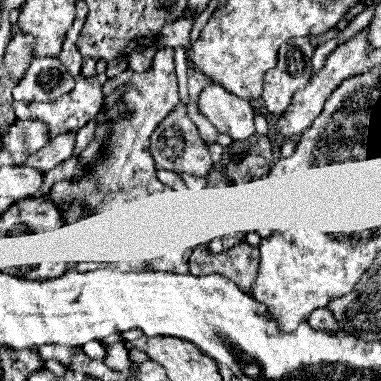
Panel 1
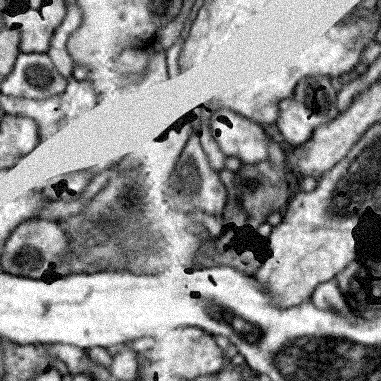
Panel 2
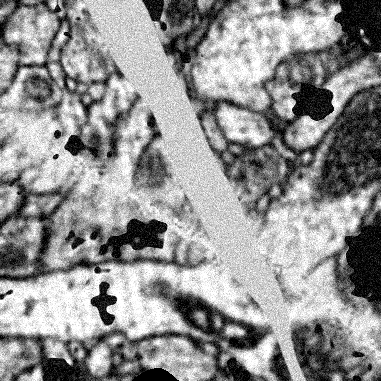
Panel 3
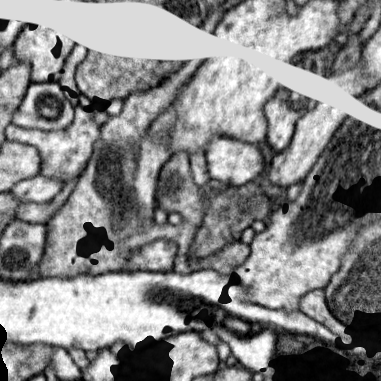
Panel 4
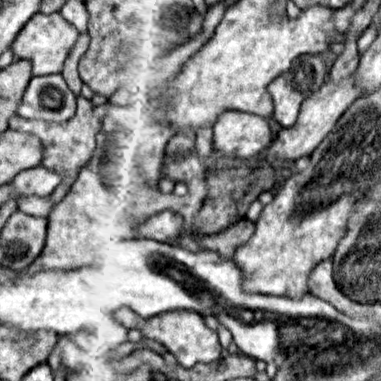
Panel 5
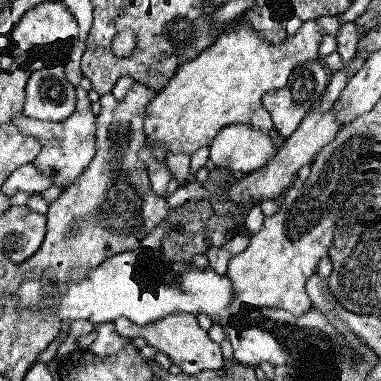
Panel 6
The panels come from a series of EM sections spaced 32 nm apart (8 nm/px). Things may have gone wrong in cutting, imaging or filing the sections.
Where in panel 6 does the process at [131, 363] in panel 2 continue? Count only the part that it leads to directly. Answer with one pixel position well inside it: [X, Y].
[108, 342]

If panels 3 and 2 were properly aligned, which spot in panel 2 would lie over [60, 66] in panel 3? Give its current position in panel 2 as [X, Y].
[66, 54]

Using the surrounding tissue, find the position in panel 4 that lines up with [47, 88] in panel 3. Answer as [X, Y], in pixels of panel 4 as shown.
[58, 107]

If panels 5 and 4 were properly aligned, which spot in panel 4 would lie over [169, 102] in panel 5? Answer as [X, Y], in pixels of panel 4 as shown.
[164, 128]

